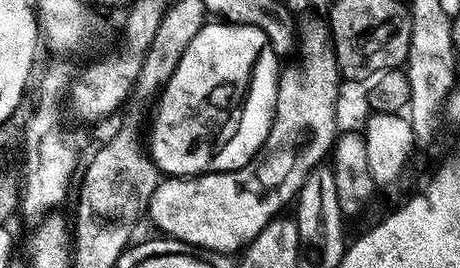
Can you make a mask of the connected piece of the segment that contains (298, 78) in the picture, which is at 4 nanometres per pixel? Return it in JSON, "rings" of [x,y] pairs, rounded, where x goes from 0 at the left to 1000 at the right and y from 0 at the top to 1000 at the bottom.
{"rings":[[[709,71],[667,75],[646,104],[646,194],[650,239],[633,239],[607,276],[602,396],[576,530],[559,560],[552,597],[533,619],[496,642],[448,642],[435,657],[367,657],[348,668],[333,739],[320,761],[317,802],[348,851],[357,884],[417,910],[422,925],[459,940],[511,940],[537,922],[576,843],[609,802],[615,772],[643,743],[676,638],[713,593],[726,541],[733,481],[728,463],[728,384],[741,369],[737,313],[741,287],[728,183],[715,146],[715,90]]]}

